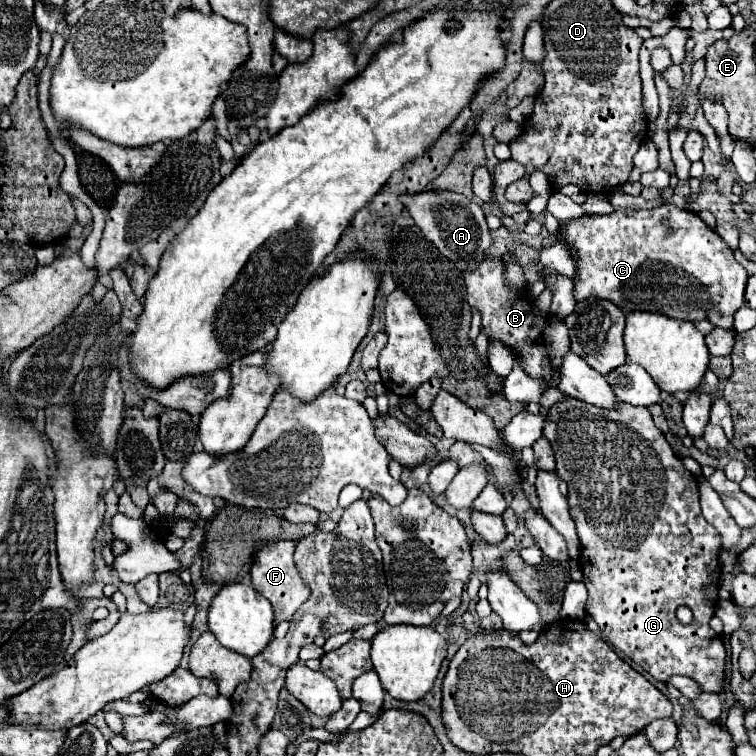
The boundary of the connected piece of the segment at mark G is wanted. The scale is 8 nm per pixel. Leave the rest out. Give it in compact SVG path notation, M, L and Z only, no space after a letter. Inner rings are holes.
M568 397L566 401L554 405L548 411L548 423L544 427L544 435L550 441L554 455L556 455L556 473L562 481L568 483L568 507L570 515L576 523L576 531L580 537L580 567L584 573L584 583L588 587L588 603L586 613L598 623L602 637L610 641L616 649L620 649L624 655L628 655L636 665L640 665L646 673L650 673L656 681L668 681L672 675L686 675L702 685L706 693L720 693L720 677L724 675L726 663L726 649L722 643L722 637L714 631L710 631L708 621L714 617L716 603L718 603L718 581L720 581L720 567L718 567L718 555L720 555L720 539L718 531L706 523L706 519L700 513L700 499L698 499L698 479L684 467L682 459L674 455L670 443L664 439L662 431L654 425L652 415L646 407L632 407L622 403L616 409L600 409L588 403L582 403L578 399ZM680 605L686 605L692 609L694 619L690 625L682 625L676 619L676 609Z

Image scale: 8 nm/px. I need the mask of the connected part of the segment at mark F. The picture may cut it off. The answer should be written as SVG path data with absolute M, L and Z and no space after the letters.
M282 541L282 543L268 543L266 547L262 547L256 555L256 561L250 569L250 575L252 575L252 585L254 589L264 595L272 607L274 607L274 617L276 617L276 623L280 621L290 621L292 615L298 611L298 607L310 597L310 589L308 589L308 583L298 575L298 569L294 565L294 547L296 543L290 543L290 541Z

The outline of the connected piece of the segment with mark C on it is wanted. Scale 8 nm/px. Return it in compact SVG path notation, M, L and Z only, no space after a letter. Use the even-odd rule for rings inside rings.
M670 203L654 207L650 211L620 209L610 215L588 215L568 225L560 225L560 231L576 263L576 277L574 277L576 301L598 297L612 301L626 313L654 311L694 323L706 317L712 323L720 323L722 315L734 315L734 311L738 309L734 299L740 299L740 303L744 303L748 273L734 259L734 251L726 245L726 241L720 239L720 235L712 231L690 209L680 209ZM662 219L668 219L668 227L662 225Z

